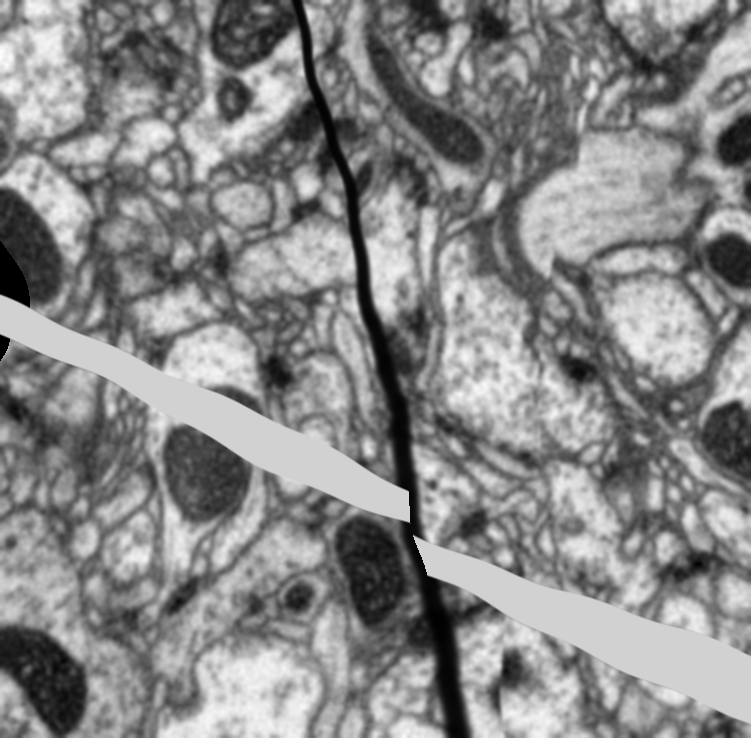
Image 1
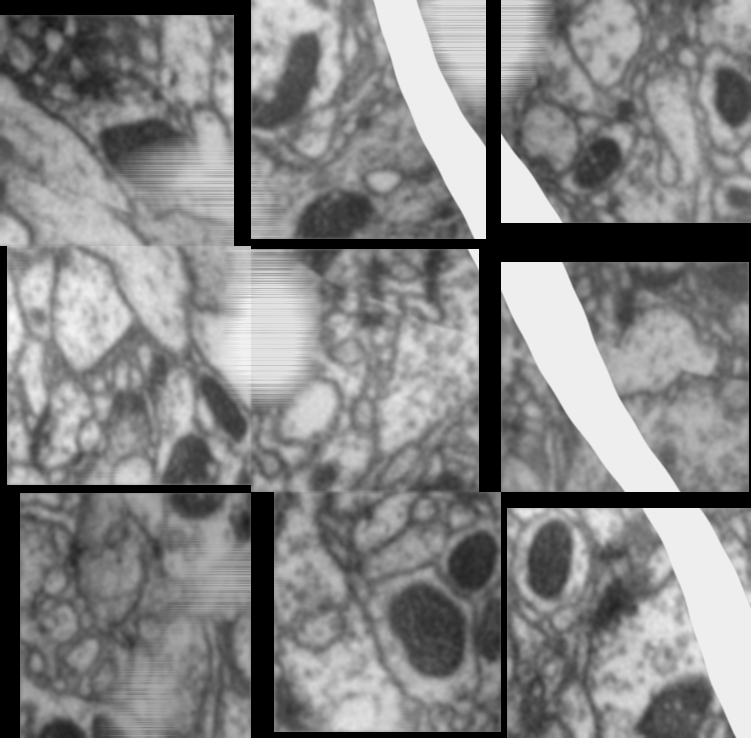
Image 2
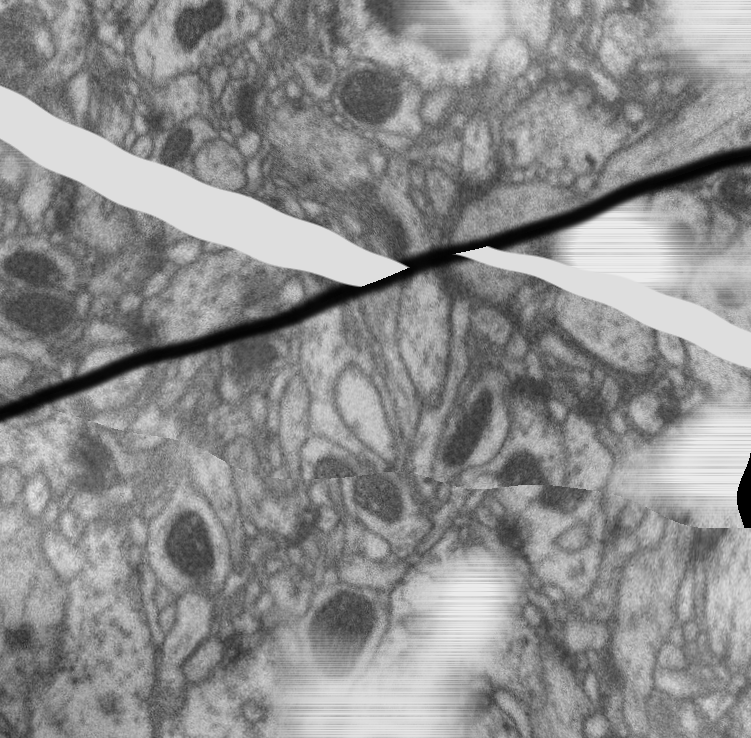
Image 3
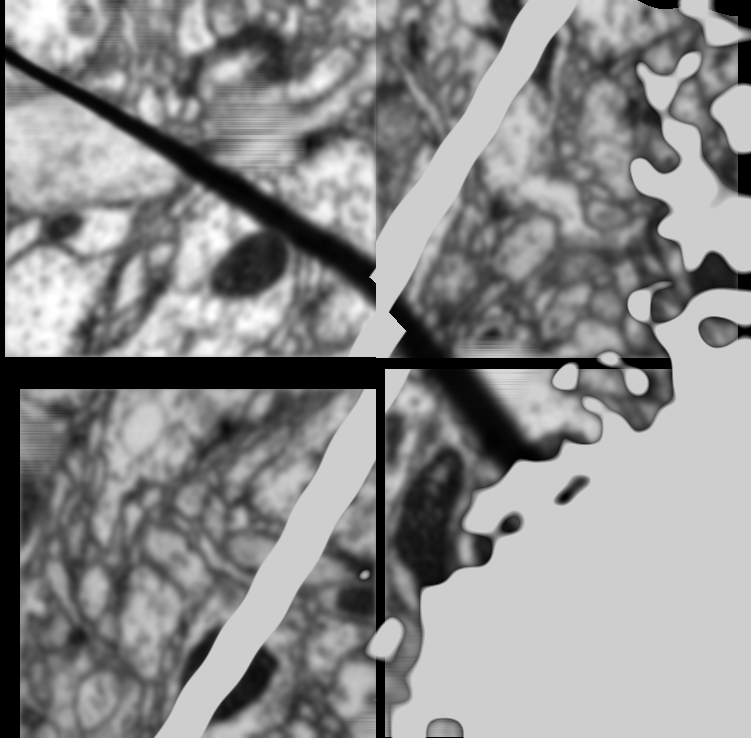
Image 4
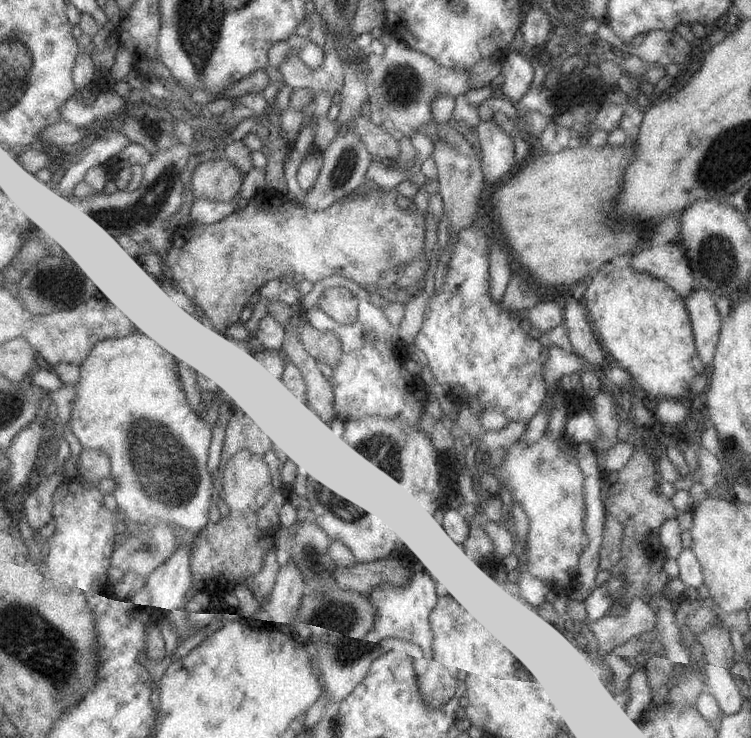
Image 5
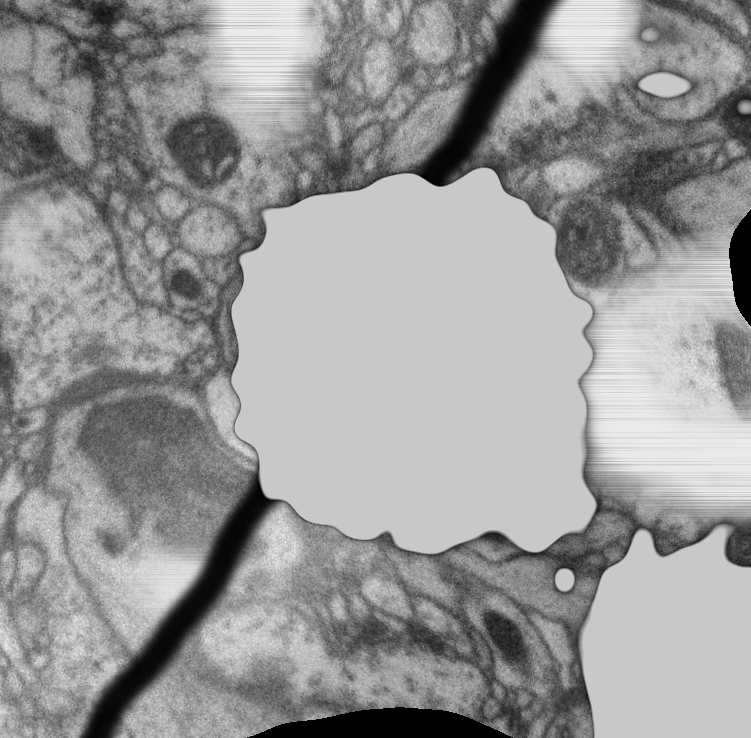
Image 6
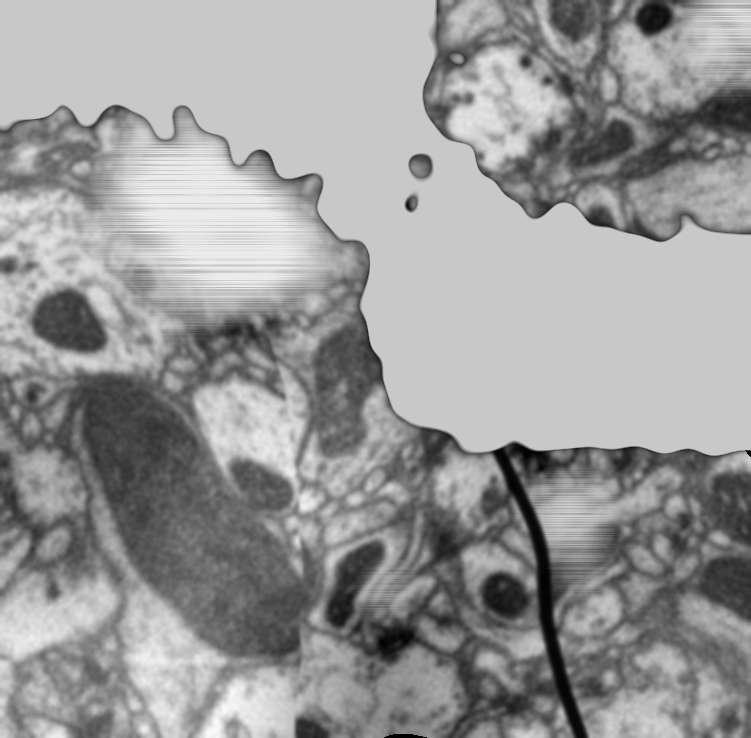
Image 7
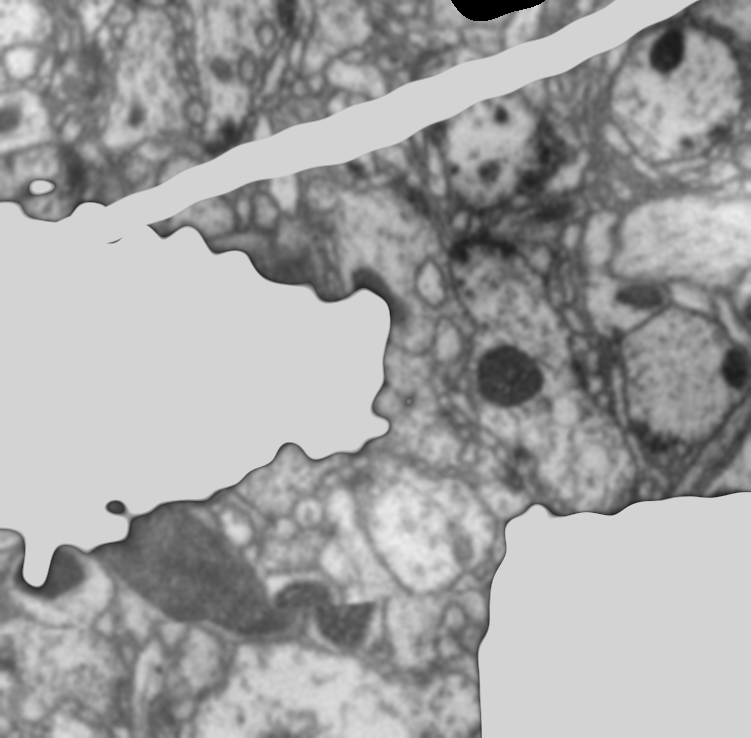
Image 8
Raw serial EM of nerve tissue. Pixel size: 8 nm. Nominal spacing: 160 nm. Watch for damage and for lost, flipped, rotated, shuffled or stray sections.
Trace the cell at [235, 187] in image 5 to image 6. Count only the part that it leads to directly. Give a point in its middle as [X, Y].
[207, 232]

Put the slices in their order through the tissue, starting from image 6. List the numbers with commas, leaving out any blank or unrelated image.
6, 7, 8, 4, 1, 5, 3, 2

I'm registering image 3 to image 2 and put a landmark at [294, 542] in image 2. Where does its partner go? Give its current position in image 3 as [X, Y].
[441, 552]

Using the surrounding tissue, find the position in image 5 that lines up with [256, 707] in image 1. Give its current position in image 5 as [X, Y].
[272, 696]

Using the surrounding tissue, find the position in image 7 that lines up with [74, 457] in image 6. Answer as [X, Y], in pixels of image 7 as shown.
[86, 441]

